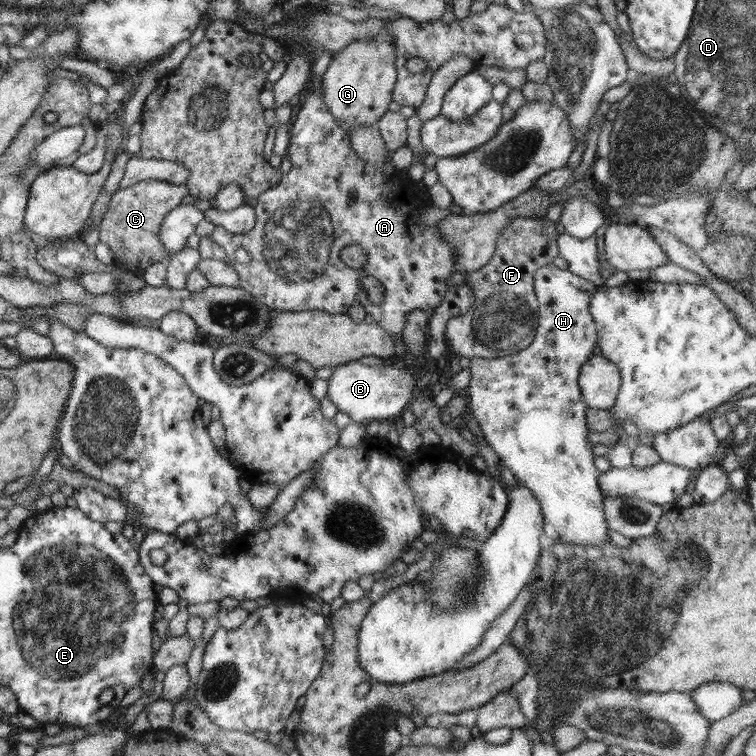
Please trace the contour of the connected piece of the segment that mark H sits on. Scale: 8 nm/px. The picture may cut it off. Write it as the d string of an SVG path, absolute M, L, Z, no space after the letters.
M554 263L535 272L533 285L539 302L539 325L533 341L524 350L506 357L492 360L475 357L470 361L472 378L468 386L468 409L478 420L486 443L494 449L503 465L512 470L516 480L538 500L544 519L543 533L552 542L600 546L611 541L599 485L602 472L596 468L596 456L592 453L594 446L588 440L588 405L578 385L580 370L594 355L594 346L597 345L596 325L589 311L589 302L598 286Z

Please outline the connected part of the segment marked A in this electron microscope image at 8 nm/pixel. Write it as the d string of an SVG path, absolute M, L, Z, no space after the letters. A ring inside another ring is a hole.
M309 93L306 97L306 101L301 106L300 111L292 124L292 129L289 129L290 142L287 148L287 156L292 162L292 168L286 174L282 175L282 178L278 181L276 186L269 188L259 194L259 197L254 202L254 210L256 213L256 222L253 229L250 232L245 233L243 236L234 236L234 240L224 240L220 246L226 248L226 250L238 250L238 248L245 248L250 252L252 259L249 263L239 263L234 260L234 254L232 252L226 252L230 264L236 269L239 276L239 287L244 289L248 294L251 294L255 298L255 302L258 305L266 305L270 308L280 311L324 311L330 314L346 314L348 308L358 302L365 308L365 312L373 316L373 320L381 325L381 327L390 334L393 334L395 338L395 361L399 356L405 353L404 346L401 342L402 329L404 328L404 323L406 322L409 312L419 308L430 312L435 309L444 298L447 291L447 278L455 273L455 258L453 257L453 250L449 247L449 244L443 239L441 232L438 230L436 225L421 225L418 218L420 214L424 212L424 208L432 206L430 204L427 193L422 194L417 188L417 184L410 181L405 181L404 183L399 183L402 173L396 172L395 177L392 180L386 180L382 175L382 170L378 167L370 166L368 162L364 162L358 158L354 149L351 147L351 140L349 137L349 132L343 129L332 116L332 113L328 110L324 99L318 94ZM365 276L374 276L377 278L385 288L385 296L382 299L380 305L374 305L370 303L368 295L360 287L360 281Z

